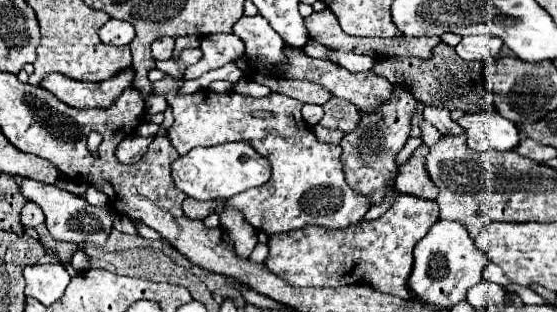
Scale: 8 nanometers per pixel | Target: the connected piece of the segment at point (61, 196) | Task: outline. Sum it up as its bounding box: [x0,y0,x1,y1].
[19,178,115,244]

